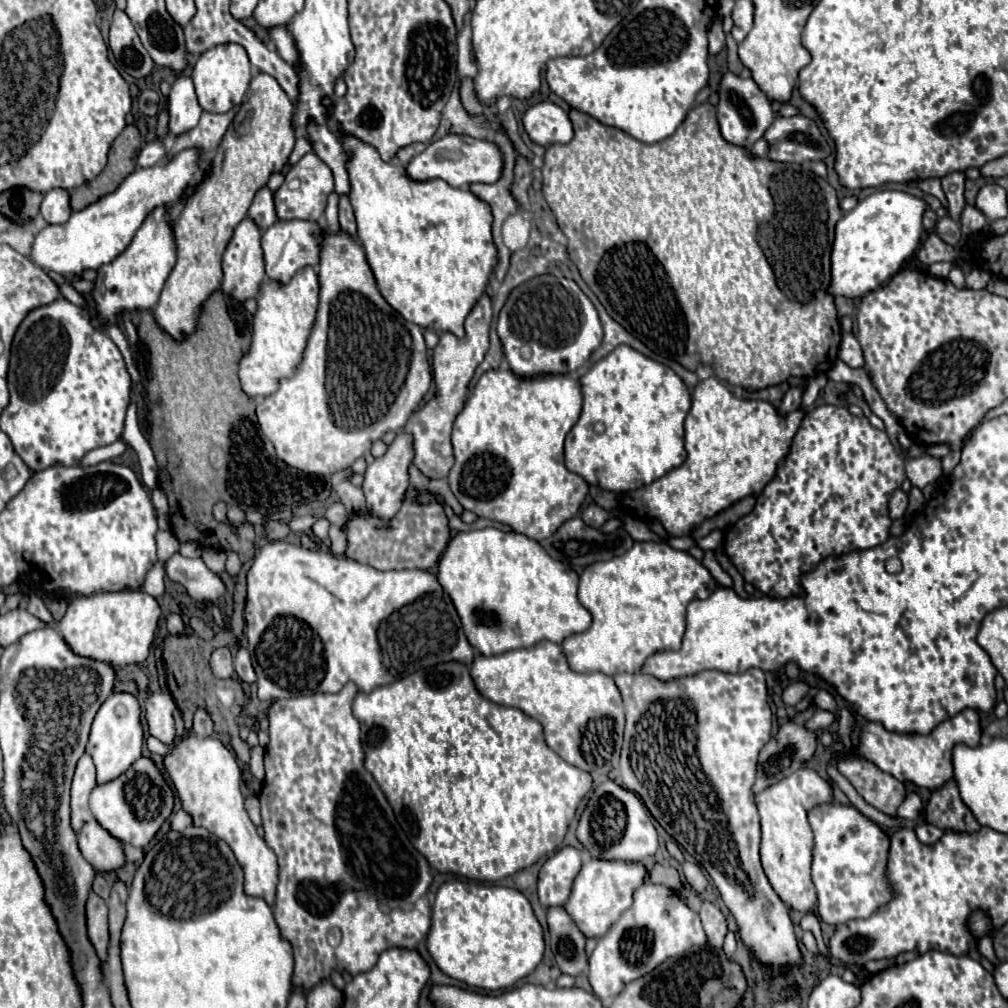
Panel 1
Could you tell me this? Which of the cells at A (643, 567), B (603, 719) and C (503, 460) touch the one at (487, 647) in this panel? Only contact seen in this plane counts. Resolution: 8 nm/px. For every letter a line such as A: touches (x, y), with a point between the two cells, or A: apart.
A: touches (584, 607)
B: touches (520, 647)
C: touches (526, 535)

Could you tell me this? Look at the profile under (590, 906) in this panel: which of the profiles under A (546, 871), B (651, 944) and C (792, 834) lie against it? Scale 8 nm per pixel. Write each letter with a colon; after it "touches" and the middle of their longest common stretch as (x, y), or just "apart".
A: touches (572, 884)
B: touches (624, 912)
C: apart

